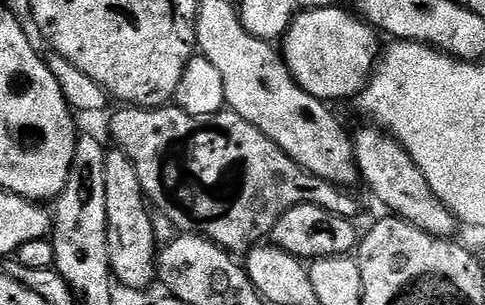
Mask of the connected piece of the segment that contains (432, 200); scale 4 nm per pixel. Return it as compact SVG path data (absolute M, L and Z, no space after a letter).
M364 125L360 132L355 132L356 164L360 170L363 186L372 190L372 195L384 207L389 207L391 214L404 219L410 225L422 229L422 233L430 233L439 239L452 239L455 236L458 220L450 208L441 201L434 189L430 189L430 181L422 177L422 169L414 165L400 142L387 131L375 126Z

